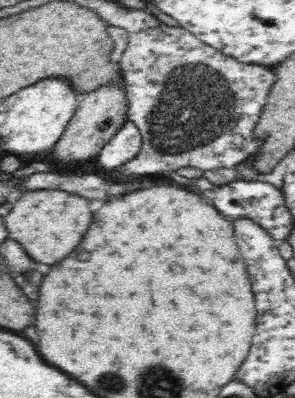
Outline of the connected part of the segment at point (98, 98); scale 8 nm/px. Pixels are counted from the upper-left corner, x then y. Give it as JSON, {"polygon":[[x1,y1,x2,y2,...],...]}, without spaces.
{"polygon":[[123,85,102,86,83,95,77,106,75,114,69,120,69,125,51,150,54,165,75,165,87,163,90,159,94,160,128,119,126,89,123,88]]}

